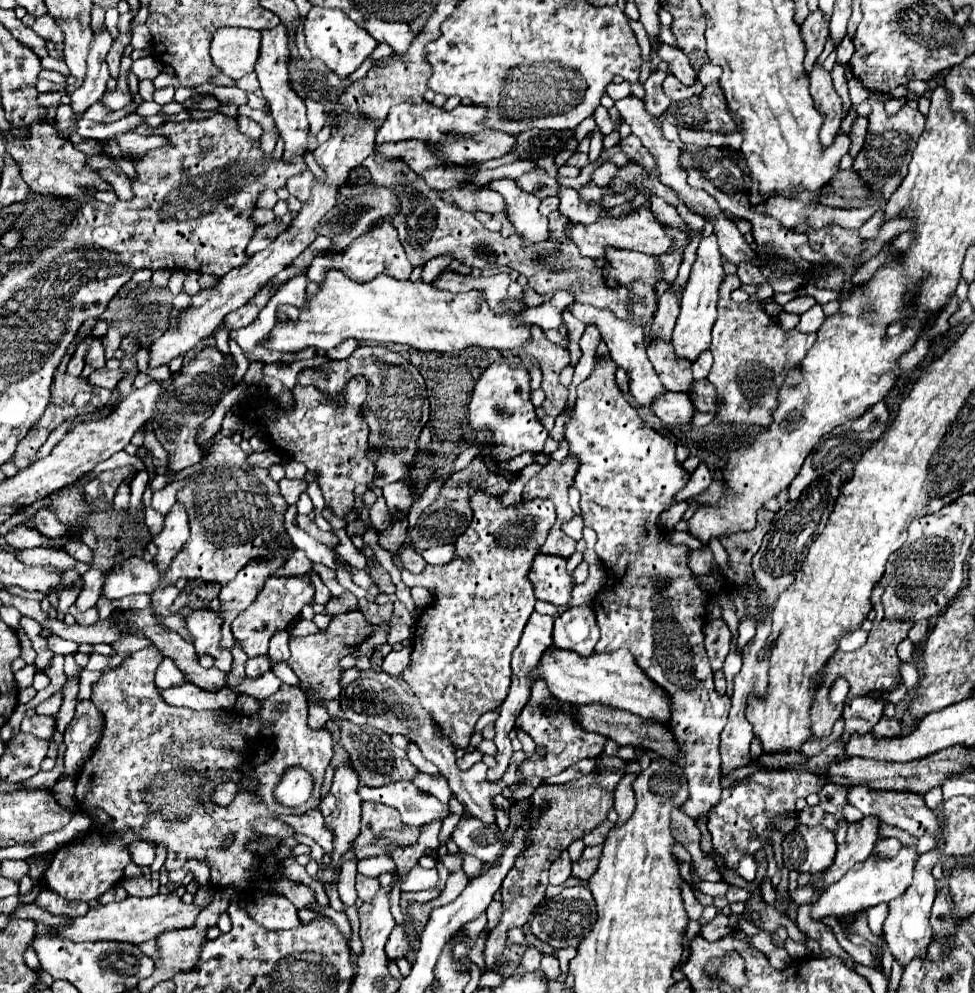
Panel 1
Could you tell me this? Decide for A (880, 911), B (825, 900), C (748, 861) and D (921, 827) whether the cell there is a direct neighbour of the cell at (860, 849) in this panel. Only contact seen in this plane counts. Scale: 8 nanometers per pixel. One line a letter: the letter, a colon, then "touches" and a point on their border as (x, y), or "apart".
A: apart
B: touches (848, 870)
C: apart
D: touches (875, 815)

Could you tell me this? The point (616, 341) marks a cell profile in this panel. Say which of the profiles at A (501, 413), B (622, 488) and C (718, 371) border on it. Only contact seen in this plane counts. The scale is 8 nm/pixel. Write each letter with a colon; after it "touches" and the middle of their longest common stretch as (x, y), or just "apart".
A: apart
B: touches (612, 359)
C: apart

